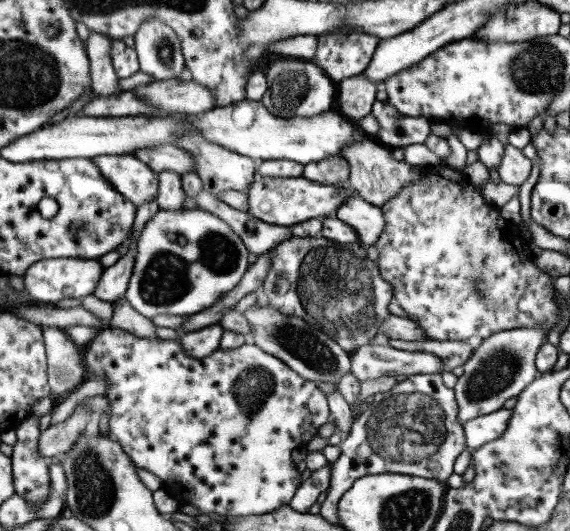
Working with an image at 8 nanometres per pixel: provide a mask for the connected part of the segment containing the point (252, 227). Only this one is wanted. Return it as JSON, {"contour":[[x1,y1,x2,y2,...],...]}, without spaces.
{"contour":[[200,190,195,201,201,210,225,221,242,240,247,251,256,256,268,252,276,244,291,237,289,227,270,225,252,217,250,213,232,209,207,191]]}

